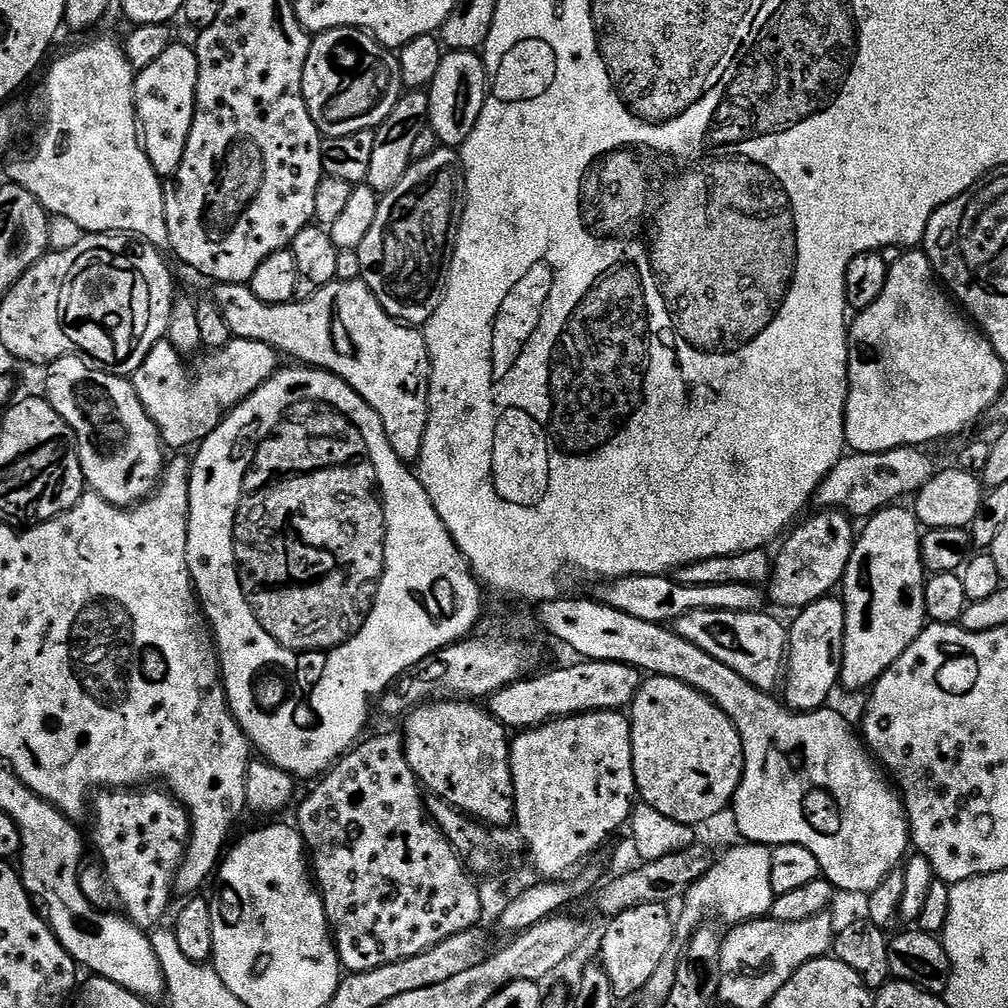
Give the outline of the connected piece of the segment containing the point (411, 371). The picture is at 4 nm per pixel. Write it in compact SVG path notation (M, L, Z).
M363 279L359 280L338 280L326 285L322 290L318 290L310 298L305 300L293 300L290 304L267 304L262 302L254 295L248 284L222 284L215 285L216 293L214 299L216 305L222 310L222 314L226 318L226 322L230 326L233 337L237 340L253 340L254 342L262 342L266 346L270 346L277 353L285 352L288 356L297 356L299 363L304 366L314 368L322 368L326 372L332 372L336 376L342 377L351 388L364 399L367 404L374 410L374 414L378 414L378 418L384 427L386 438L390 442L390 446L394 450L394 454L398 454L398 458L405 464L412 466L420 459L420 451L422 450L422 442L426 434L426 426L428 425L428 382L432 378L432 360L428 357L428 343L424 341L423 331L419 327L409 326L395 320L390 314L386 314L386 310L378 302L376 295L369 290Z

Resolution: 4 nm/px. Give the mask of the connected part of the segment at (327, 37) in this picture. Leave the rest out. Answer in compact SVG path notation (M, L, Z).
M331 28L312 36L310 54L302 70L302 94L310 110L310 118L325 136L345 136L358 130L373 130L394 110L405 91L404 79L400 77L400 61L397 53L385 48L371 31L358 28Z

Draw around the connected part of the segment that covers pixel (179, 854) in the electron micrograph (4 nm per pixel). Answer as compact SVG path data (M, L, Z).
M144 786L139 790L104 790L99 793L100 797L96 800L96 805L91 805L90 812L92 816L92 840L90 836L90 844L96 847L96 852L100 855L100 860L104 863L104 872L108 875L108 880L112 883L112 888L116 891L116 896L120 899L119 907L122 909L123 915L127 916L133 924L137 924L139 928L145 930L152 930L161 923L160 920L168 912L168 903L171 902L172 896L174 897L174 885L176 882L176 872L180 868L180 864L184 860L184 855L188 849L188 839L192 836L192 822L188 818L188 811L184 809L184 805L176 799L175 796L169 794L167 791L155 792L155 787Z

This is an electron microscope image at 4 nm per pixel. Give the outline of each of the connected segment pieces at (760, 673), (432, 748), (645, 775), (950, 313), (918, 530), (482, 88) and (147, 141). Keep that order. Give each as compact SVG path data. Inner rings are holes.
M694 610L690 614L682 614L682 618L678 618L674 622L674 630L682 638L686 638L686 642L694 642L694 646L698 646L698 650L706 650L706 654L710 654L710 658L718 658L718 662L722 662L722 666L730 666L730 670L734 670L734 674L742 674L742 678L746 678L746 682L750 682L756 688L760 688L763 692L771 693L772 687L776 683L781 683L782 677L786 672L786 661L788 659L788 634L789 629L772 616L767 616L767 611L759 612L727 612L726 610Z
M467 698L434 700L413 708L403 717L402 723L406 762L410 762L410 770L414 770L416 779L429 793L432 791L436 798L445 800L466 816L493 829L513 823L516 795L510 766L510 732L493 718L487 707Z
M648 676L630 705L632 765L639 799L679 824L698 825L731 805L744 773L744 747L736 723L698 690L665 676Z
M923 250L901 252L904 253L896 261L893 259L889 263L886 286L882 286L882 294L878 294L878 302L859 309L848 330L848 401L844 415L844 439L853 453L892 452L896 448L928 446L924 444L930 443L931 440L944 440L947 436L956 436L959 432L966 431L983 412L987 413L1000 397L1000 391L1006 386L1005 361L1001 360L999 354L996 353L988 337L950 299L949 293L942 287L941 281L932 268L928 255Z
M904 506L881 508L867 517L868 525L859 529L846 566L842 581L844 659L839 678L843 687L871 689L926 626L926 569L920 556L922 525L915 511L900 507Z
M445 51L442 62L438 66L438 74L434 74L426 91L428 94L427 127L434 130L437 141L443 147L460 149L470 138L470 130L478 122L478 114L482 114L484 99L488 97L488 72L484 69L483 59L476 52Z
M173 42L166 54L150 66L139 69L134 80L136 89L136 122L154 170L161 178L168 178L176 171L190 138L190 126L196 113L196 87L198 86L198 58L187 44Z

